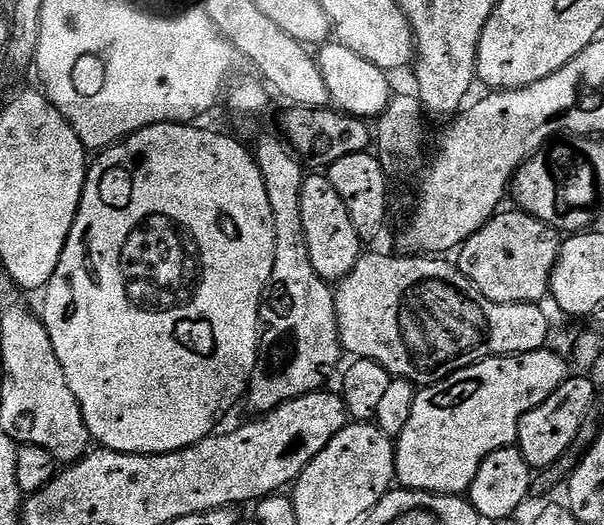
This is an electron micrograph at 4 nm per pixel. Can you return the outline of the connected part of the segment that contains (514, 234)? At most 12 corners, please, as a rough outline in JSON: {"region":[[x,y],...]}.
{"region":[[503,210],[457,252],[492,301],[541,304],[560,235]]}

